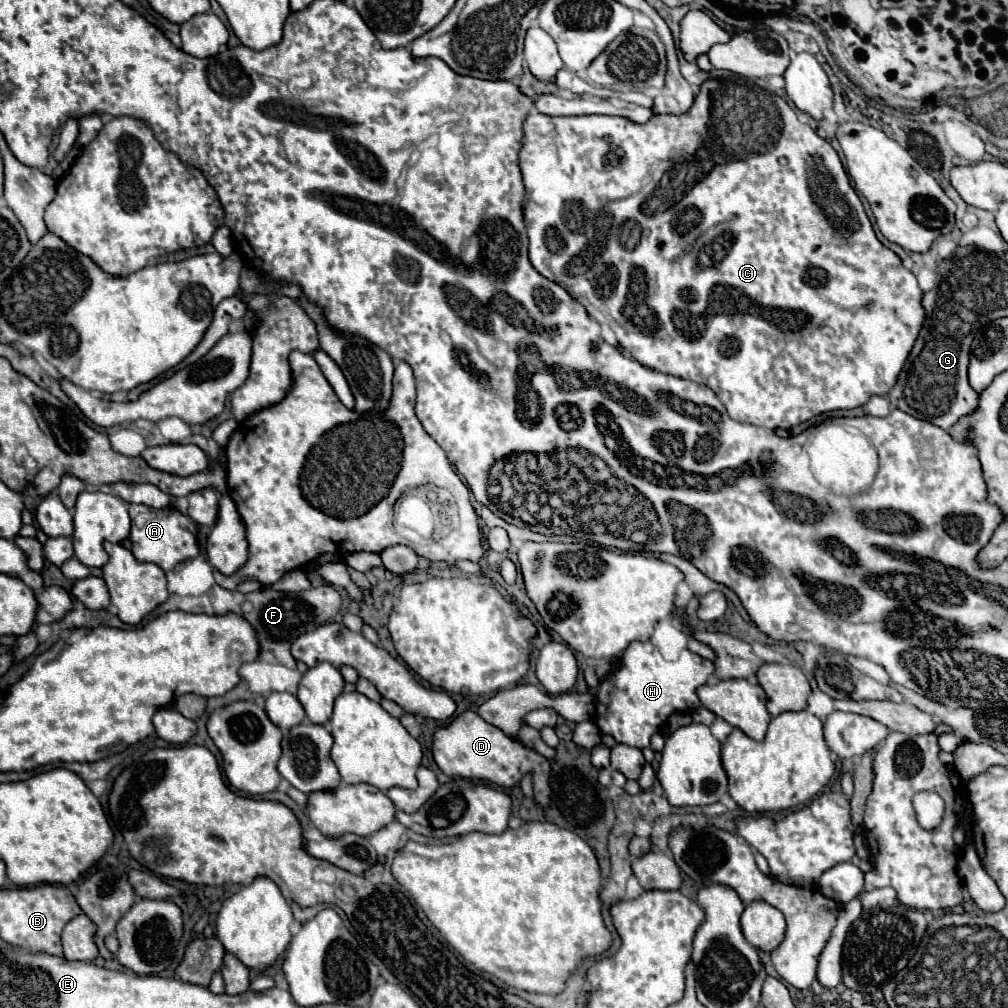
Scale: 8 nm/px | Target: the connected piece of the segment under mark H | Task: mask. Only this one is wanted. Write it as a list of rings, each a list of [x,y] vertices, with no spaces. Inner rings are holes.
[[[632,642],[616,670],[600,682],[596,694],[596,724],[602,734],[612,734],[616,742],[644,750],[650,746],[652,734],[666,724],[670,714],[700,708],[696,688],[706,684],[710,674],[712,662],[690,650],[682,650],[680,656],[670,662],[662,658],[652,642]]]

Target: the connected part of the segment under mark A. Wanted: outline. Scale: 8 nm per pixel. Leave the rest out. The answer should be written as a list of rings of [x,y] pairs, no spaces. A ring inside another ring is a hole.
[[[128,504],[128,512],[132,518],[132,554],[136,558],[142,558],[142,562],[158,562],[158,566],[162,566],[164,572],[170,572],[176,564],[198,556],[198,526],[182,512],[174,508],[154,510],[142,504]]]

